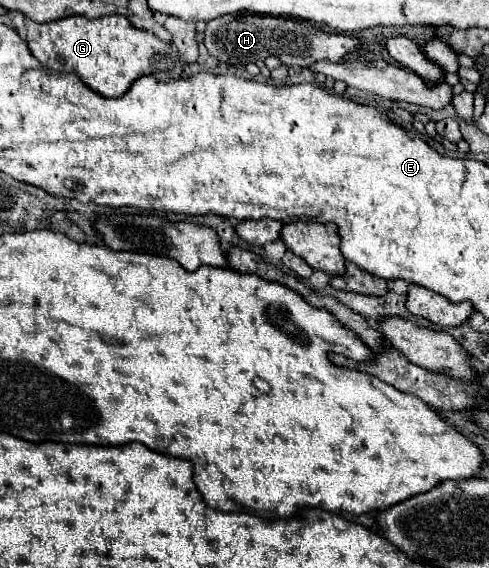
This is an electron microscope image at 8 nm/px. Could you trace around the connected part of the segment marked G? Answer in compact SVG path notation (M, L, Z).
M67 16L47 24L37 24L27 18L25 24L27 46L45 68L55 72L75 72L91 90L101 96L119 98L141 76L157 74L159 82L169 82L181 78L183 74L183 64L171 44L159 40L151 32L137 30L127 18L121 16L103 16L97 20L89 20L85 16Z

